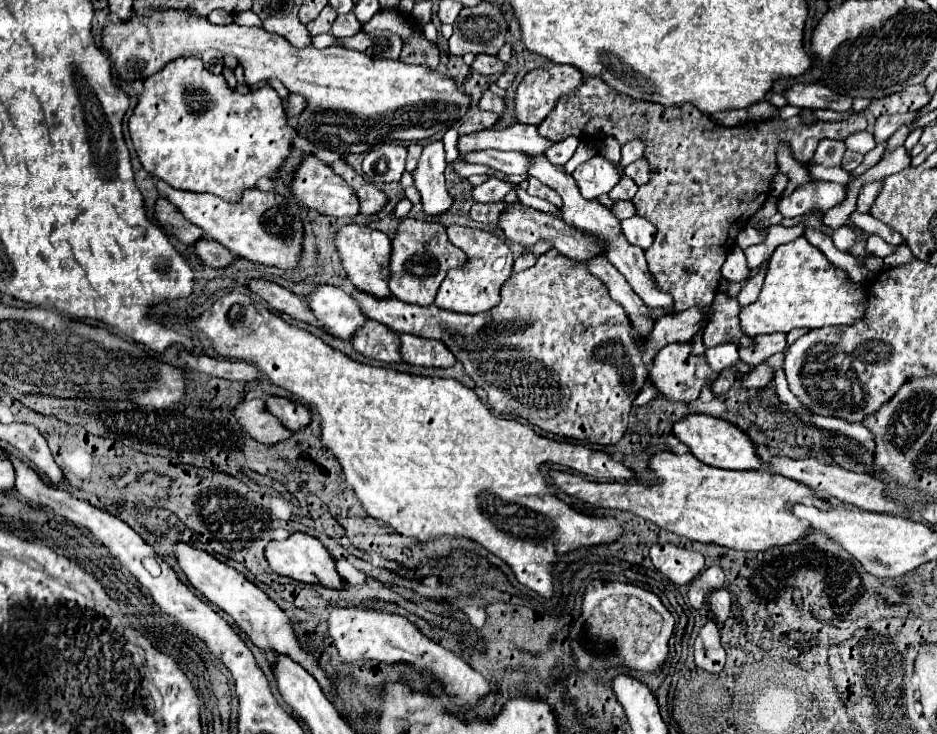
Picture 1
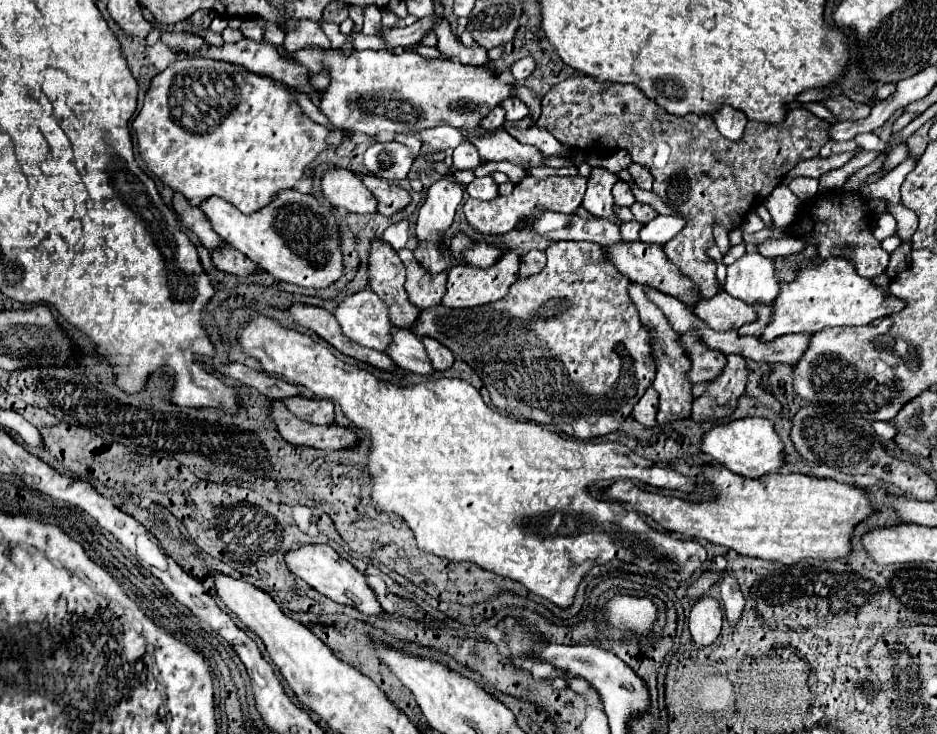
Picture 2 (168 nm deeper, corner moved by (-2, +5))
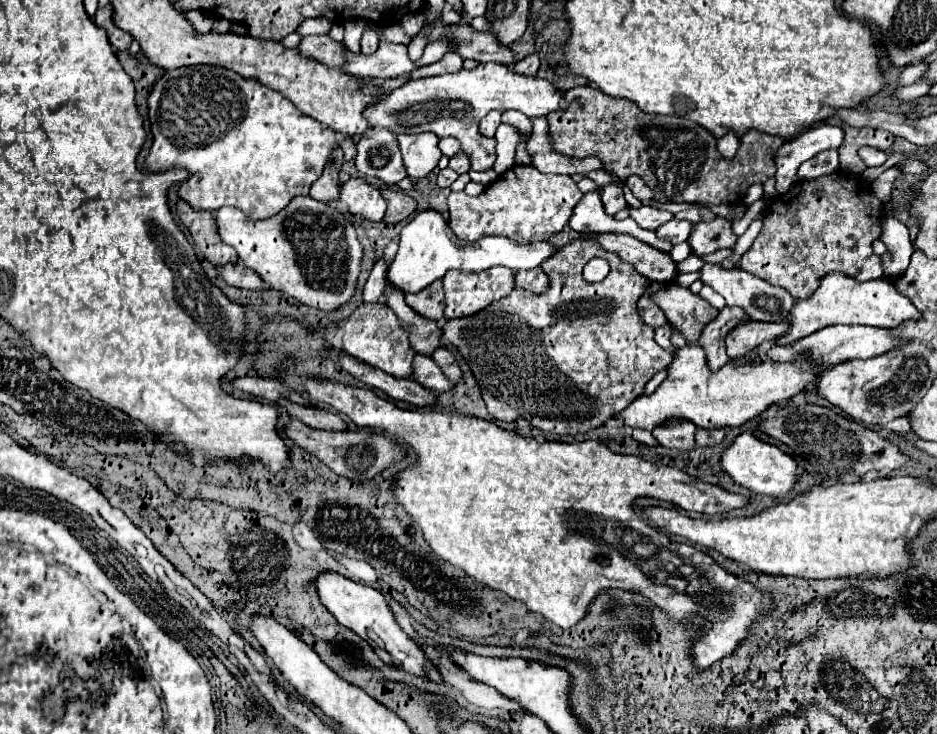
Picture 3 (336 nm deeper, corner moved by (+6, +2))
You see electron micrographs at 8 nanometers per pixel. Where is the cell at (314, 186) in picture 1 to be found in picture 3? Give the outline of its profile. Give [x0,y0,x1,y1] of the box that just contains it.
[338,178,386,222]

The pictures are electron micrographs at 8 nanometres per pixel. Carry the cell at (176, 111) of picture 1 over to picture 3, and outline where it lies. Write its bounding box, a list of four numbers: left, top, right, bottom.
[144,66,336,220]

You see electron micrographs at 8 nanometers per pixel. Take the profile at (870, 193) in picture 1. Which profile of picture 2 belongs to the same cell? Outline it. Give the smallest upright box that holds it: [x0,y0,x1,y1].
[884,145,908,171]

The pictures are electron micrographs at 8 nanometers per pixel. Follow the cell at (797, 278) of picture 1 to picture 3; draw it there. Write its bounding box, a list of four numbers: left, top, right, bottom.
[776,274,920,344]

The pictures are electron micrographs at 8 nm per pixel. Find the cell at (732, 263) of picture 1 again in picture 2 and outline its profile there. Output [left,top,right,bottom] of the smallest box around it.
[724,253,780,307]

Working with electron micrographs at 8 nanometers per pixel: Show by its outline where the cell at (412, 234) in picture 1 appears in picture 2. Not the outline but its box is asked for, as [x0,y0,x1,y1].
[398,249,448,309]

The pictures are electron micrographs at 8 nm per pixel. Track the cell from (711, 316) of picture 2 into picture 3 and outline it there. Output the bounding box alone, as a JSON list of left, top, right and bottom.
[726,320,786,356]

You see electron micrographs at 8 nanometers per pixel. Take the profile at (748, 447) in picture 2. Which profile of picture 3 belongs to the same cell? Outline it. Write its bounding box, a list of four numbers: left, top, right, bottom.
[720,430,798,498]

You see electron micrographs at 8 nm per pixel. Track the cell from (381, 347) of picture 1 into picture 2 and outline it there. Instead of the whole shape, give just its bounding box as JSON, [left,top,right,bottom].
[388,329,434,375]

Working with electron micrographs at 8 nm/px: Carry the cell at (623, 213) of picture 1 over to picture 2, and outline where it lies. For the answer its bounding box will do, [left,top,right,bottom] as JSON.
[630,203,658,223]

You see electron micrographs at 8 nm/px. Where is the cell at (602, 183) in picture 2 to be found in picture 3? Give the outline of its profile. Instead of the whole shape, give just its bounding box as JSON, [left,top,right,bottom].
[568,190,672,252]

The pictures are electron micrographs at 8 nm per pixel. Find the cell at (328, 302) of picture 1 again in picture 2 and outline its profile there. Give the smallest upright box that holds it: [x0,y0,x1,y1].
[336,289,394,353]

